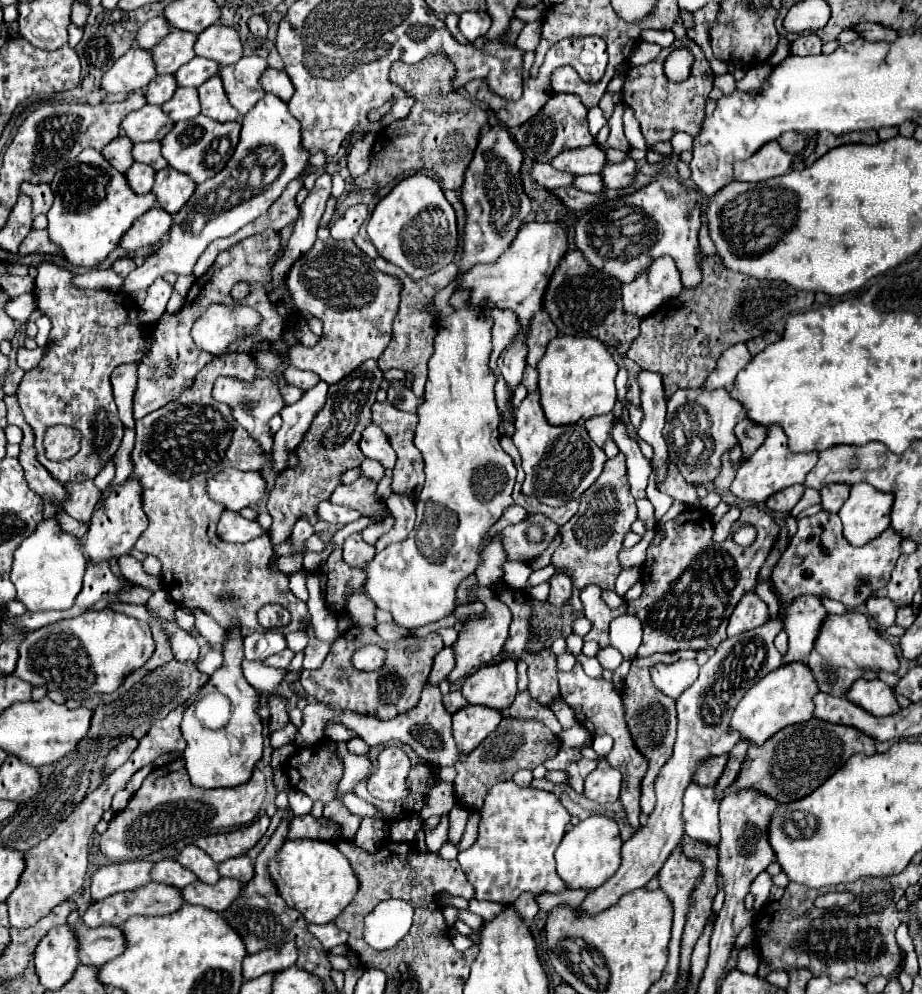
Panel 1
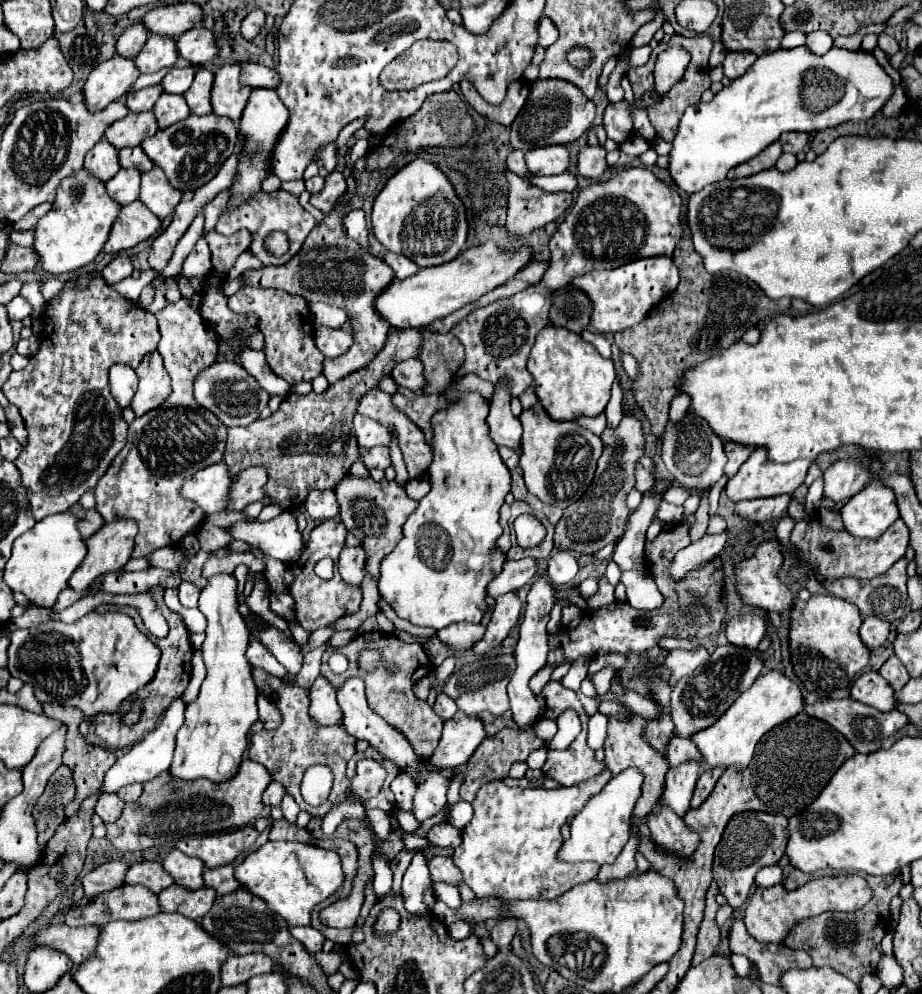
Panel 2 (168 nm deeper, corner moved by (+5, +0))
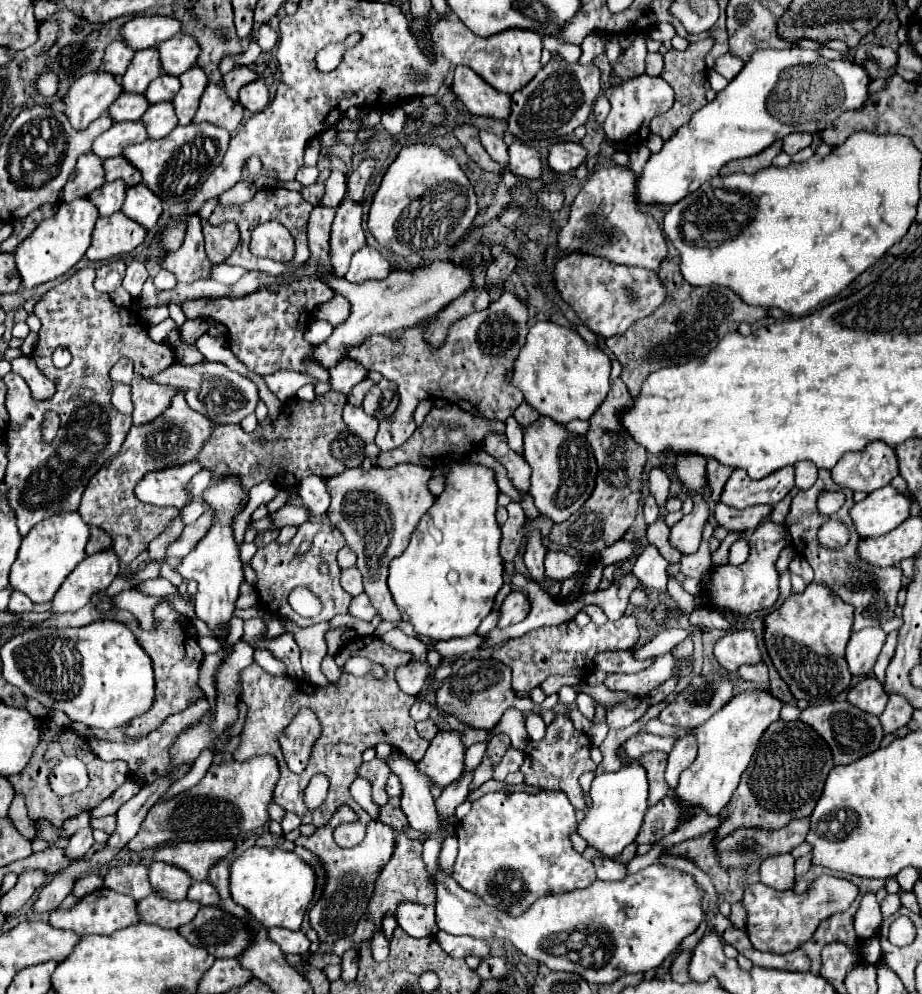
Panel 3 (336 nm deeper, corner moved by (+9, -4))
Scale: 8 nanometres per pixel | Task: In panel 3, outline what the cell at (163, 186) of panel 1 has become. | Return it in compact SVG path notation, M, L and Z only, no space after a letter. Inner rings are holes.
M139 182L137 186L127 188L121 212L139 222L143 228L151 230L161 216L161 200L143 182Z

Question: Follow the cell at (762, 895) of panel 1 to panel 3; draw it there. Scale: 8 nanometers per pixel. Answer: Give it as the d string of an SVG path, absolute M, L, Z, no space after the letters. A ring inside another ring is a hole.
M781 854L775 858L767 858L759 872L761 872L761 882L779 890L787 890L795 886L795 872L793 872L793 856L791 854Z

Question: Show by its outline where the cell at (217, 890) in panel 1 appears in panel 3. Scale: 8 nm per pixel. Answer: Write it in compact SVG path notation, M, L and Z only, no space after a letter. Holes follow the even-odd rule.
M157 892L149 894L145 900L137 902L137 914L141 922L145 924L155 924L161 928L177 930L179 926L187 924L193 920L193 916L199 912L199 904L191 900L181 900L181 902L171 902Z

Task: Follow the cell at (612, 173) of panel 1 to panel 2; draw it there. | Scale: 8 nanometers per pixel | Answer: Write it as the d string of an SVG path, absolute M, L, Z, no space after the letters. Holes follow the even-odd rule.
M585 146L579 150L579 158L577 158L577 168L579 174L585 178L601 178L607 170L609 164L605 160L605 148L601 146Z

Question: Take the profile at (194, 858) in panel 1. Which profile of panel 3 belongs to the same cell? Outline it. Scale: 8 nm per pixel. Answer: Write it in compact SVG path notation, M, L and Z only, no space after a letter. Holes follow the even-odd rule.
M153 862L149 866L149 882L153 890L169 900L185 900L191 886L191 878L177 866L165 862Z

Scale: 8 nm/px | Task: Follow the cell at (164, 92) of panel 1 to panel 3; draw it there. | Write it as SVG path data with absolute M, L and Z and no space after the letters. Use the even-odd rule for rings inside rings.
M123 92L107 110L107 116L113 118L113 122L133 122L143 116L143 112L149 108L149 102L143 94L131 94Z

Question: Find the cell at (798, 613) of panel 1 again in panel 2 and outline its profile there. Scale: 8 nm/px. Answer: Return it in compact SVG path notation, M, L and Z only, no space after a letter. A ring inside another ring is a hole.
M767 540L763 542L755 556L749 558L749 560L743 560L741 564L735 566L735 574L737 574L737 590L739 594L743 596L743 600L747 604L757 604L757 606L763 606L763 610L767 612L777 612L777 614L783 614L783 612L789 612L795 604L795 596L793 592L787 588L787 584L783 584L779 578L777 578L777 572L781 570L781 564L783 564L783 556L779 552L779 546L777 546L777 540Z

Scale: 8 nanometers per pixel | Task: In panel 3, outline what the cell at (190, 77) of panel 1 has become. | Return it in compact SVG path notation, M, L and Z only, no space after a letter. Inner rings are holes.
M161 74L157 80L153 80L149 84L149 88L145 90L145 98L147 102L151 104L157 104L157 102L171 102L175 92L179 90L179 78L175 76L167 76L167 74Z

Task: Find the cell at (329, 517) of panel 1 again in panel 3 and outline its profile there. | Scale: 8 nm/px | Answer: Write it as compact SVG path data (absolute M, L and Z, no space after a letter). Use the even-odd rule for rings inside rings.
M307 476L305 480L301 480L299 484L299 496L305 504L305 508L311 514L325 514L329 508L329 492L325 490L325 480L321 480L321 476Z

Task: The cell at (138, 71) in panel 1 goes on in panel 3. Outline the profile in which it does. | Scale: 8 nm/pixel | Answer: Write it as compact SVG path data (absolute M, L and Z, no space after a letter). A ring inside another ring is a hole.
M91 72L71 84L65 102L65 116L75 130L85 130L93 120L103 116L113 100L121 94L121 84L107 72Z

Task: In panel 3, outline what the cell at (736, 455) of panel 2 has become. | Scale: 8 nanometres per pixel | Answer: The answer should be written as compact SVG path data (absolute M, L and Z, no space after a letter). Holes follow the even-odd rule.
M715 458L707 460L707 486L709 486L711 498L715 502L719 502L719 496L721 496L719 492L723 490L723 486L725 486L727 478L731 476L731 472L733 472L733 468L719 464Z

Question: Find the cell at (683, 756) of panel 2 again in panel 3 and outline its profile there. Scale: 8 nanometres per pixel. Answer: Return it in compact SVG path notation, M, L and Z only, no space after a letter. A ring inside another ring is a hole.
M647 732L633 734L619 748L619 760L621 760L621 764L627 764L627 760L637 762L643 754L653 752L653 750L669 752L673 748L673 744L675 744L673 738L663 738L663 736L655 736L655 734L647 734ZM623 754L625 754L625 758L623 758Z

